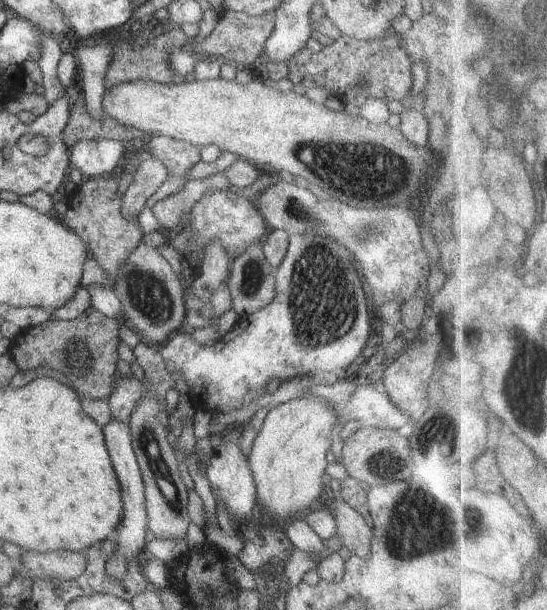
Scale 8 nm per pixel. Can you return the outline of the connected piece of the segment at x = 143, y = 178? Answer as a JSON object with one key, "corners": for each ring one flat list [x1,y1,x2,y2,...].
{"corners":[[140,146,139,166,133,181,122,196,123,218,139,217,147,200,166,182,168,171,165,164,155,159]]}

